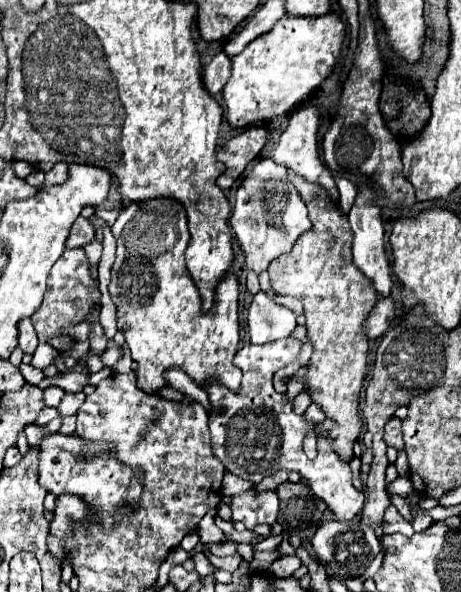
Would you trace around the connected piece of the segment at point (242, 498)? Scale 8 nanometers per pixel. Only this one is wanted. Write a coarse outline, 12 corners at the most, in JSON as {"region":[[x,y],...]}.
{"region":[[254,488],[232,498],[232,520],[272,526],[276,492]]}

